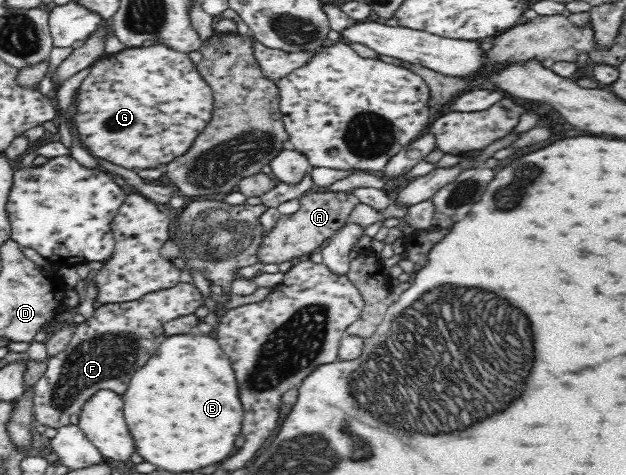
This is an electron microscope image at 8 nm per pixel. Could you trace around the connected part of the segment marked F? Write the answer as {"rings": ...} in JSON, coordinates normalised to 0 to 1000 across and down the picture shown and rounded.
{"rings":[[[288,594],[283,602],[230,619],[214,634],[153,642],[144,669],[133,680],[121,682],[120,699],[104,737],[75,754],[75,775],[69,792],[53,811],[56,891],[93,905],[101,897],[113,895],[112,874],[129,869],[139,842],[157,821],[179,821],[196,834],[212,783],[222,779],[241,754],[241,745],[254,737],[254,726],[267,709],[260,693],[265,678],[297,661],[308,661],[324,640],[324,619],[310,596]]]}

